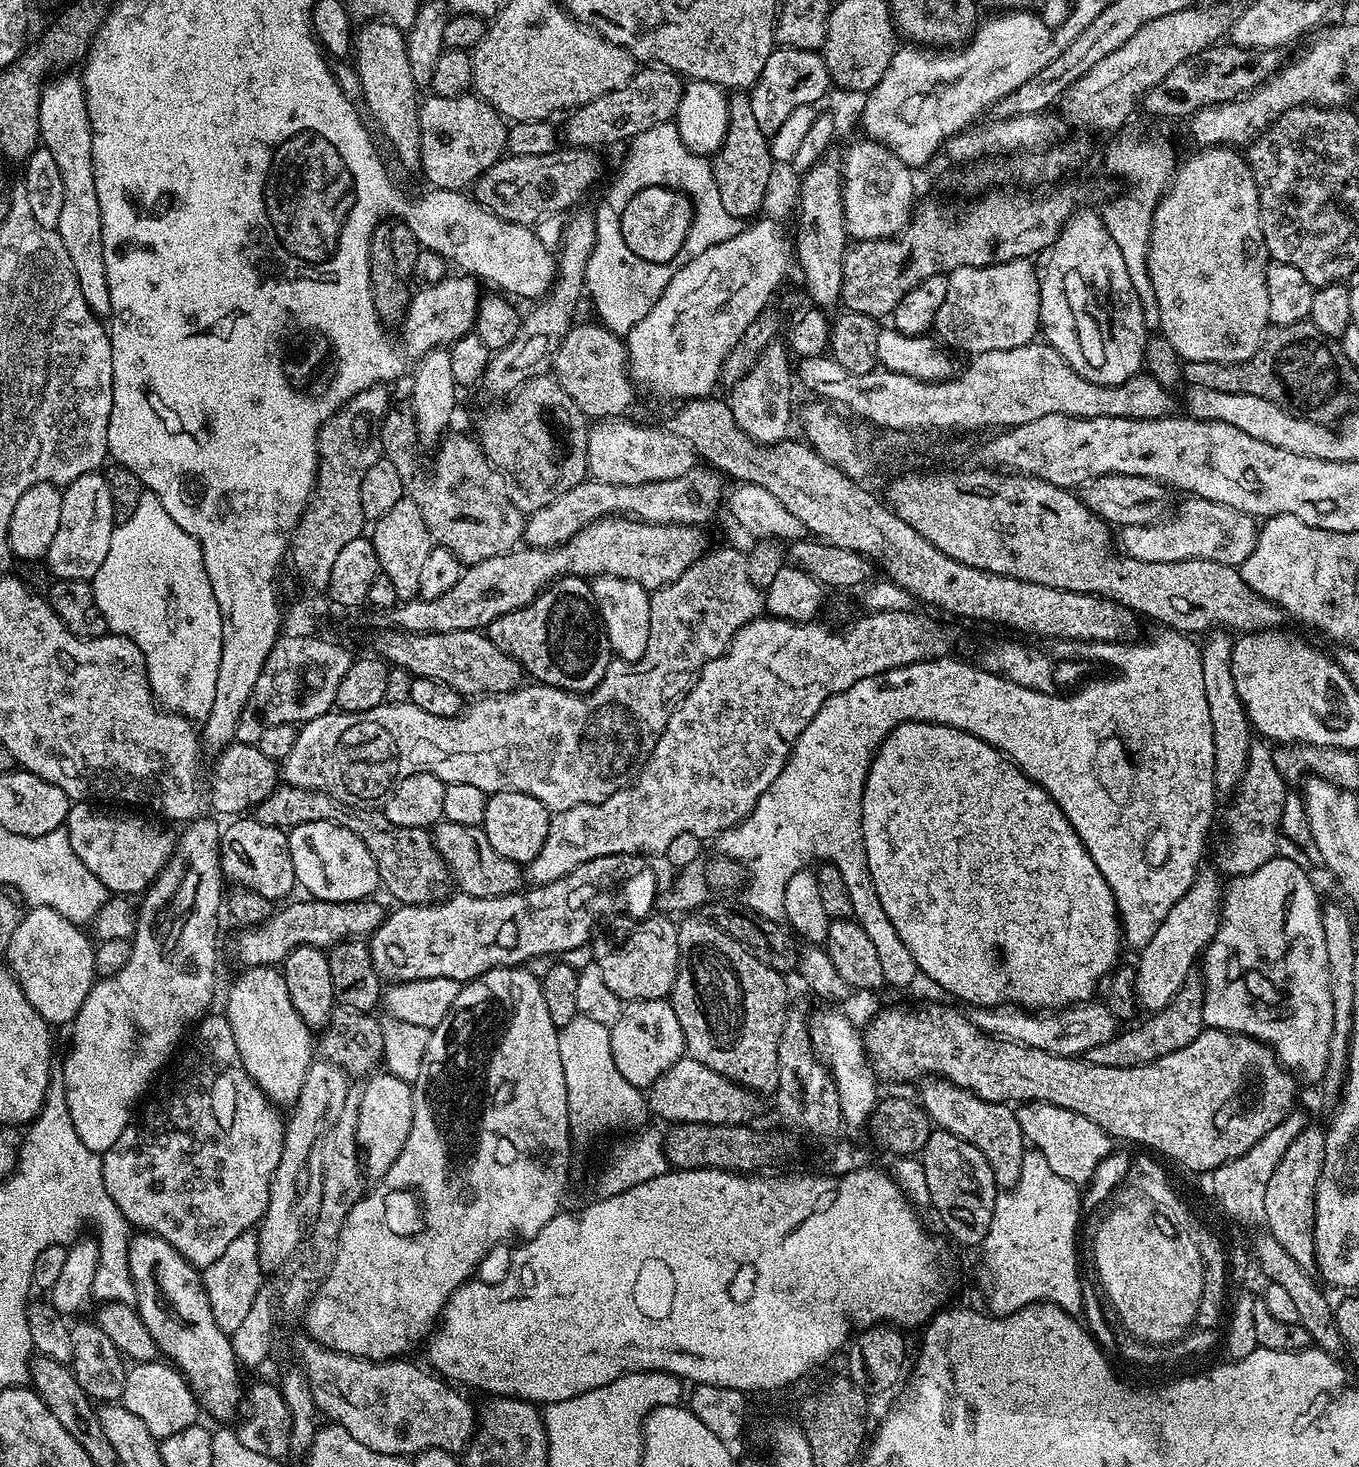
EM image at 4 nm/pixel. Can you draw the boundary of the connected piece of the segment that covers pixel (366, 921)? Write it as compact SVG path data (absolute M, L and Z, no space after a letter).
M376 898L350 902L303 899L296 900L293 904L285 903L280 906L285 908L277 907L272 916L266 918L266 922L240 930L244 932L237 934L236 941L232 944L232 952L241 960L241 965L249 968L280 966L298 946L314 946L327 950L343 940L367 938L378 930L386 915L386 908Z

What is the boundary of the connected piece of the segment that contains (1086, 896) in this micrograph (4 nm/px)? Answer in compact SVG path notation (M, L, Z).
M911 720L910 723L900 724L893 732L889 732L888 737L883 740L880 748L876 751L876 755L872 757L872 765L864 783L862 838L866 850L866 862L870 866L870 878L874 882L874 890L878 890L878 902L882 902L882 910L886 910L886 918L890 918L890 922L894 922L894 930L898 930L898 938L902 938L902 942L906 942L906 950L910 950L910 954L914 954L914 962L925 977L928 975L942 991L949 992L950 995L957 996L960 1000L965 1000L968 1006L996 1008L999 1004L1018 1004L1021 1008L1029 1010L1055 1010L1067 1008L1070 1004L1082 1004L1095 997L1092 995L1095 994L1100 979L1115 966L1116 959L1120 956L1122 925L1120 923L1120 911L1116 909L1116 899L1102 874L1102 870L1098 870L1098 866L1094 864L1094 858L1090 858L1086 846L1078 838L1074 826L1070 826L1066 814L1062 814L1062 810L1056 805L1054 798L1050 798L1050 794L1041 784L1035 784L1009 756L1005 756L1003 752L999 752L998 749L990 746L982 738L974 738L974 734L951 728L945 724L928 724L924 720Z

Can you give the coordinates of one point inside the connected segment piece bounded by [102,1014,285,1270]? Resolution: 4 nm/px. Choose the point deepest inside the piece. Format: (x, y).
(182, 1170)

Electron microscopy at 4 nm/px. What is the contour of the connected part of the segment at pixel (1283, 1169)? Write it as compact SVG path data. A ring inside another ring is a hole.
M1309 1126L1290 1142L1289 1149L1278 1162L1274 1174L1266 1186L1266 1228L1294 1262L1311 1269L1316 1262L1316 1239L1314 1222L1316 1221L1316 1187L1322 1174L1326 1158L1326 1132L1323 1127Z

